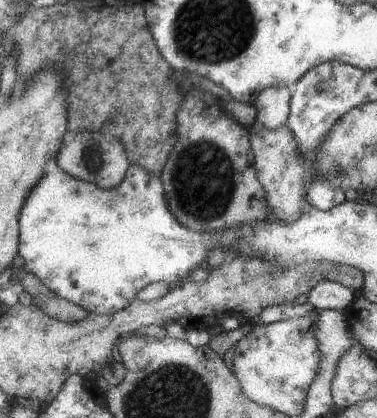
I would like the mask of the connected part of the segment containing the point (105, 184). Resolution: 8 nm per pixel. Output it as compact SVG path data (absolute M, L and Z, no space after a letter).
M81 131L73 140L59 150L56 164L69 176L97 185L100 189L112 189L122 183L126 170L130 167L126 159L123 144L117 137L112 137L97 131Z

